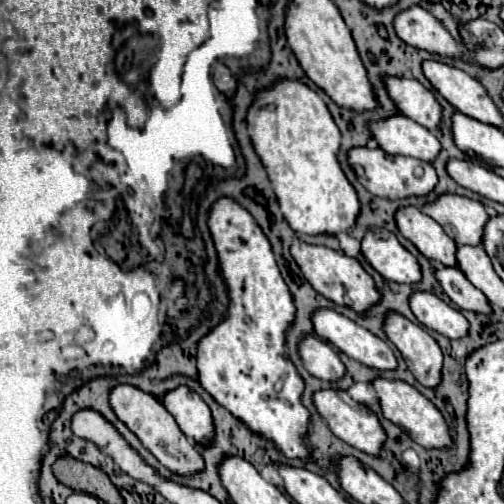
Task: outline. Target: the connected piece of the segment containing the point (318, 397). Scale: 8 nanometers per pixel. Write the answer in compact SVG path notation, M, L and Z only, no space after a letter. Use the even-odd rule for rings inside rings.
M333 389L317 391L315 393L315 405L317 405L317 411L321 413L321 417L329 423L331 431L339 439L343 439L345 443L349 443L355 449L365 451L365 453L369 453L373 457L381 457L381 451L383 451L383 443L387 439L387 433L381 427L379 417L369 407L353 401L345 391L333 391Z

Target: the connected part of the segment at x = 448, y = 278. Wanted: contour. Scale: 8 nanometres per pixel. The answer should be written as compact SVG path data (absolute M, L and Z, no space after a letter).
M443 267L437 269L437 279L443 287L443 291L449 295L449 299L465 311L475 311L475 313L485 313L491 311L491 303L487 297L455 267Z

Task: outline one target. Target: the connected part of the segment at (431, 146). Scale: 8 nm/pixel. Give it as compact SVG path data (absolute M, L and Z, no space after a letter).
M401 113L383 121L373 121L369 127L379 147L391 155L411 155L433 163L441 151L439 139L429 129Z

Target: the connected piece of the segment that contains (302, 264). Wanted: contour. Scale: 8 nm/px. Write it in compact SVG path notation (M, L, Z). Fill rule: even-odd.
M295 241L291 247L291 255L297 261L299 269L303 271L305 279L311 283L311 287L327 297L329 301L337 305L345 305L357 313L367 313L373 305L381 301L381 295L375 287L373 277L361 267L361 263L345 253L337 253L329 247L319 247L319 245L309 245L303 241Z

